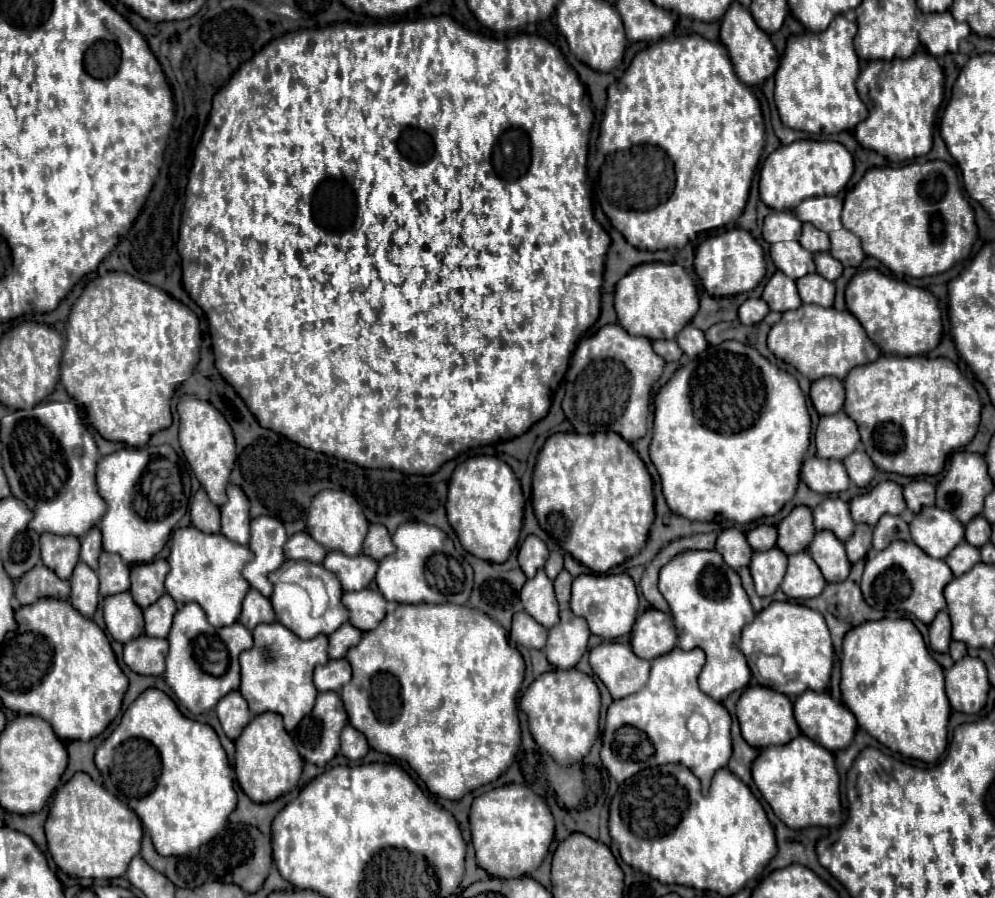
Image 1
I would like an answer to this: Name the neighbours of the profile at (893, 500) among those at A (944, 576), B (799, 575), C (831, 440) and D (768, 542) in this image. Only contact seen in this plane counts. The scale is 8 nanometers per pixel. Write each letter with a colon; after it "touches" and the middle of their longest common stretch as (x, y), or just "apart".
A: apart
B: apart
C: apart
D: apart

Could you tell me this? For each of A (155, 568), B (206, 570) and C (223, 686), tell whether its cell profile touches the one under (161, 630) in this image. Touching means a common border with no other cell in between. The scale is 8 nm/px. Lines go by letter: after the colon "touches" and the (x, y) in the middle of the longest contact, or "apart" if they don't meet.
A: touches (154, 601)
B: touches (172, 598)
C: touches (171, 622)

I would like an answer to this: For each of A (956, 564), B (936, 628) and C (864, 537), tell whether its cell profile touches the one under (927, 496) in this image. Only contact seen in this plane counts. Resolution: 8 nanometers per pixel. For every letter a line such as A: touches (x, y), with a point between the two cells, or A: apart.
A: apart
B: apart
C: apart

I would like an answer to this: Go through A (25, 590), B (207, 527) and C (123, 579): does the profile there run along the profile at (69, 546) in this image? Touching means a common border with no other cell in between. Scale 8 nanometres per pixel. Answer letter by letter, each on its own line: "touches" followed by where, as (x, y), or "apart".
A: touches (53, 571)
B: apart
C: apart

